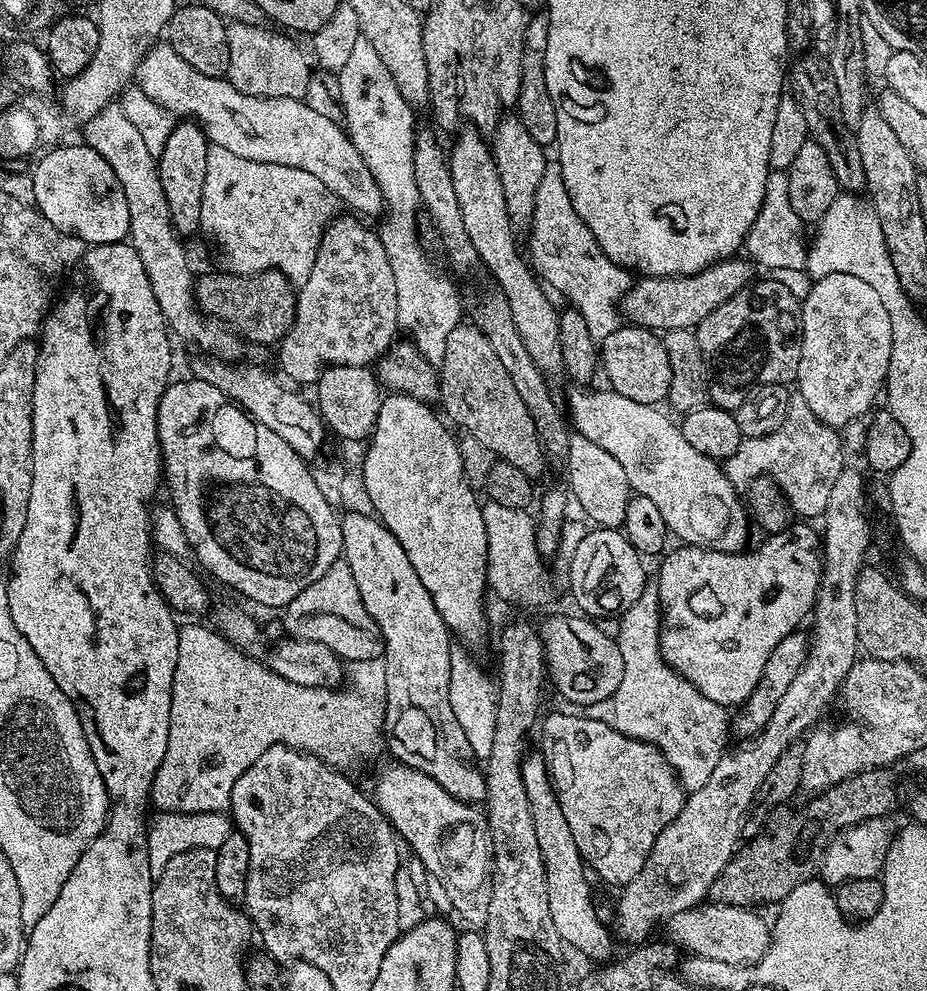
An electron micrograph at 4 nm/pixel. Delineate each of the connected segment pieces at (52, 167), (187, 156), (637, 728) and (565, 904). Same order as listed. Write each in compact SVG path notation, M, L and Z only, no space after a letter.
M72 144L60 147L45 151L36 168L31 169L36 199L34 206L58 231L67 235L69 232L85 240L85 245L121 243L127 237L130 217L126 195L117 175L108 163L99 158L79 164L76 161L76 148Z
M180 122L173 127L170 138L166 138L166 146L162 146L158 157L158 169L170 218L176 231L184 238L189 238L196 231L199 233L202 228L202 190L206 186L206 154L209 147L208 138L199 124Z
M655 583L644 585L644 592L625 612L619 615L620 627L615 638L618 654L622 654L622 682L618 682L618 690L613 694L610 707L612 716L610 722L622 734L630 738L644 740L660 749L670 766L680 777L685 789L701 788L706 786L710 774L714 774L714 766L724 757L729 747L730 712L725 705L710 702L702 690L698 690L682 674L678 674L665 662L664 655L660 653L660 596L656 592Z
M529 751L525 755L522 762L522 782L526 785L526 799L530 801L530 818L534 818L538 850L542 850L544 859L550 914L554 918L554 926L560 939L569 949L577 948L582 955L589 956L592 960L600 960L596 962L607 961L613 955L611 952L614 936L609 925L607 928L596 913L596 906L592 902L588 886L589 873L586 871L584 858L574 842L574 834L570 834L570 826L566 826L566 814L562 814L562 806L556 797L543 751Z

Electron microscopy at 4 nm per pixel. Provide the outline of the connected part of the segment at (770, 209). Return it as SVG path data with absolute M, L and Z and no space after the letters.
M769 171L764 204L760 208L758 218L754 218L754 226L750 226L750 234L746 241L746 252L749 252L747 255L757 265L760 263L765 270L776 267L805 270L808 266L809 241L806 236L804 240L804 231L804 220L798 218L798 214L794 214L794 206L790 206L790 182L787 171Z

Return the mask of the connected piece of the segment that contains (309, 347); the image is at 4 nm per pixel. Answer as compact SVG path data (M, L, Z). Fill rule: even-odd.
M352 214L344 215L348 216L337 215L325 228L314 266L310 269L310 278L299 285L296 293L296 321L278 341L280 368L293 380L293 385L315 385L320 373L334 364L359 368L375 365L398 336L397 287L394 286L394 275L386 258L386 250L379 235L373 229L371 232L363 219Z

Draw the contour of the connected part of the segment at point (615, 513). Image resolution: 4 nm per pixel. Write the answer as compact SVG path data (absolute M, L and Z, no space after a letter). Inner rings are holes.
M577 432L568 437L564 463L568 474L569 493L585 513L582 514L597 527L619 529L624 523L626 506L632 495L626 470L602 446L595 445Z

